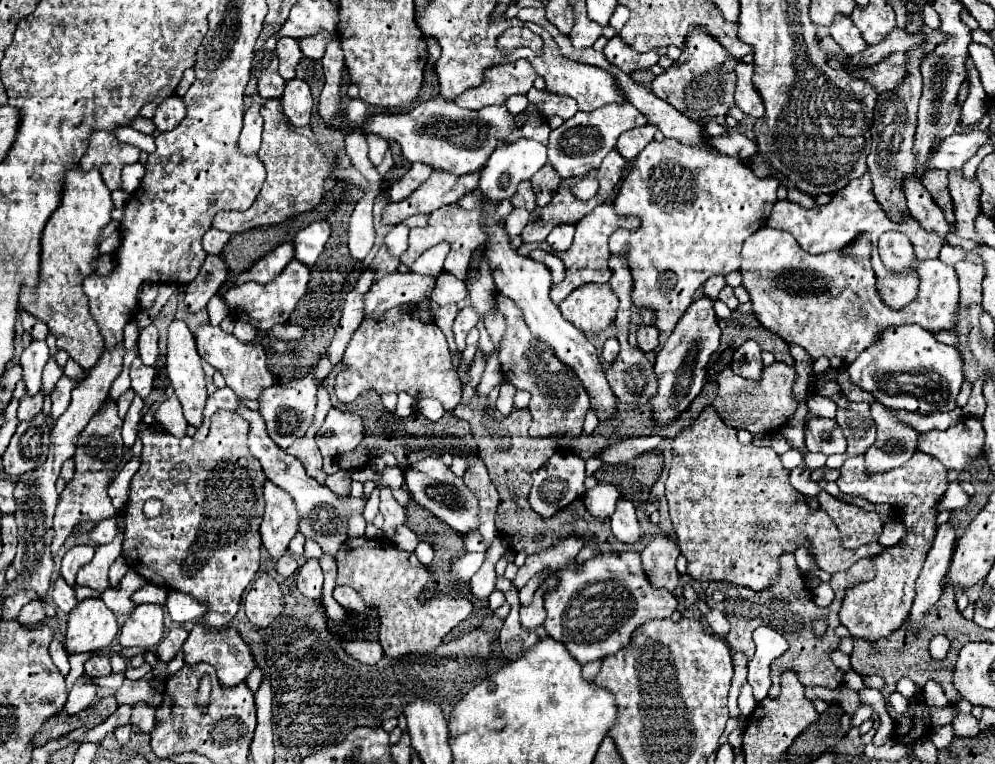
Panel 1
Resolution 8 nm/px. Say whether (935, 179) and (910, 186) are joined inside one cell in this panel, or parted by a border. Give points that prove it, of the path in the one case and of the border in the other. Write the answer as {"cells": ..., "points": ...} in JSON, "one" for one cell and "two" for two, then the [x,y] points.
{"cells":"two","points":[[922,182],[926,187],[927,193],[930,193],[931,197],[934,198],[934,202],[942,208],[946,222],[952,228]]}

